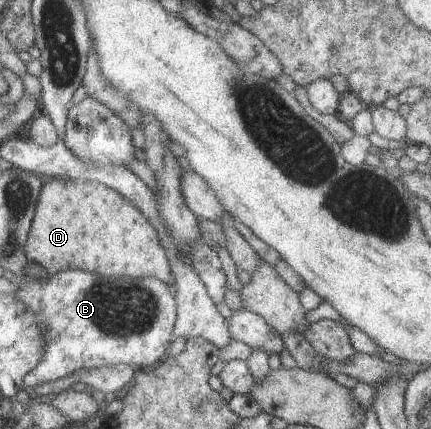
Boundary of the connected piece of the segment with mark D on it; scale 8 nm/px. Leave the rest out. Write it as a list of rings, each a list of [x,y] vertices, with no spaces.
[[[45,179],[24,252],[30,261],[40,264],[50,275],[65,270],[83,270],[108,278],[156,277],[168,286],[175,282],[164,247],[148,217],[116,189],[98,181]]]

